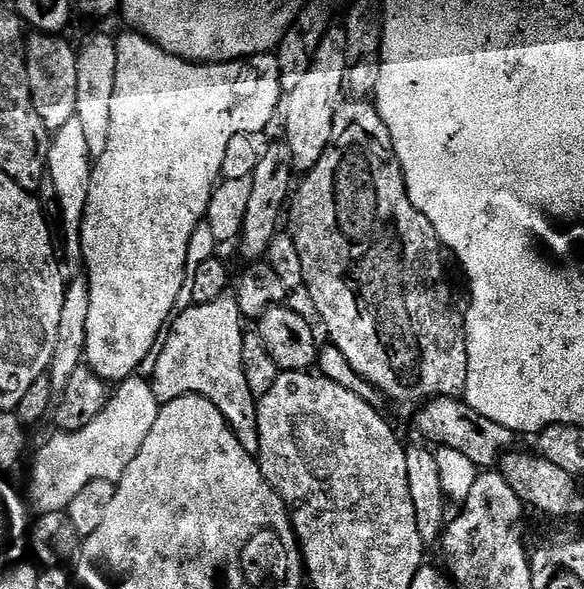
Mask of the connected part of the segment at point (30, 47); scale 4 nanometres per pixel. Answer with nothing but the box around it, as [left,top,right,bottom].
[24,32,78,132]

